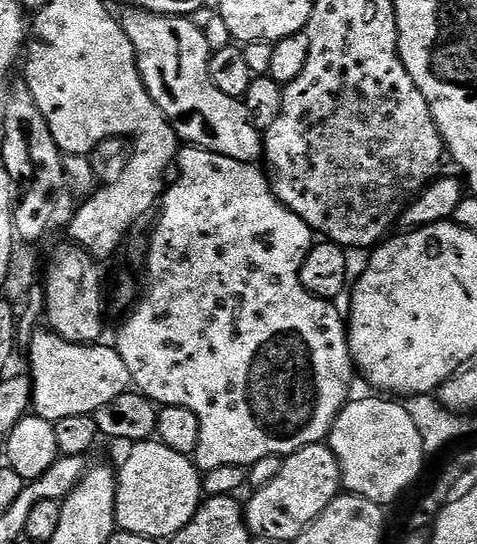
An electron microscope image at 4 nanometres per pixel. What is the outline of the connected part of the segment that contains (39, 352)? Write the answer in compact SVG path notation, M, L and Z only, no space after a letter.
M38 329L27 342L27 374L33 384L32 413L55 424L67 416L96 415L97 410L103 408L103 404L111 404L115 396L130 393L133 381L131 372L127 372L127 364L123 364L123 356L119 356L112 345L105 345L75 344L48 329Z

